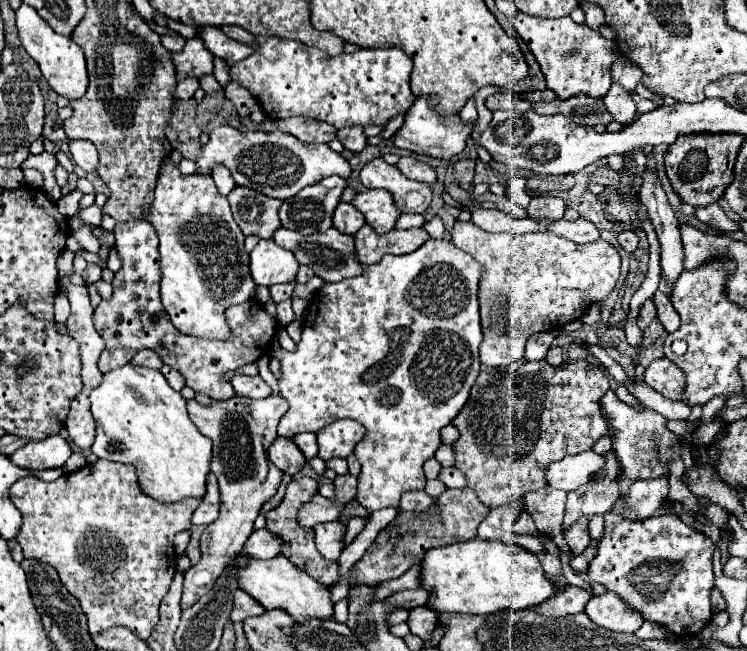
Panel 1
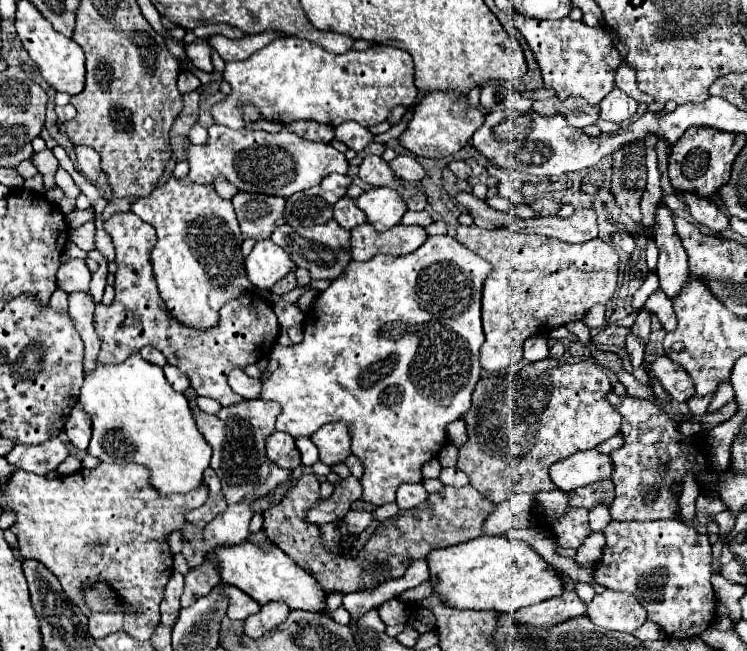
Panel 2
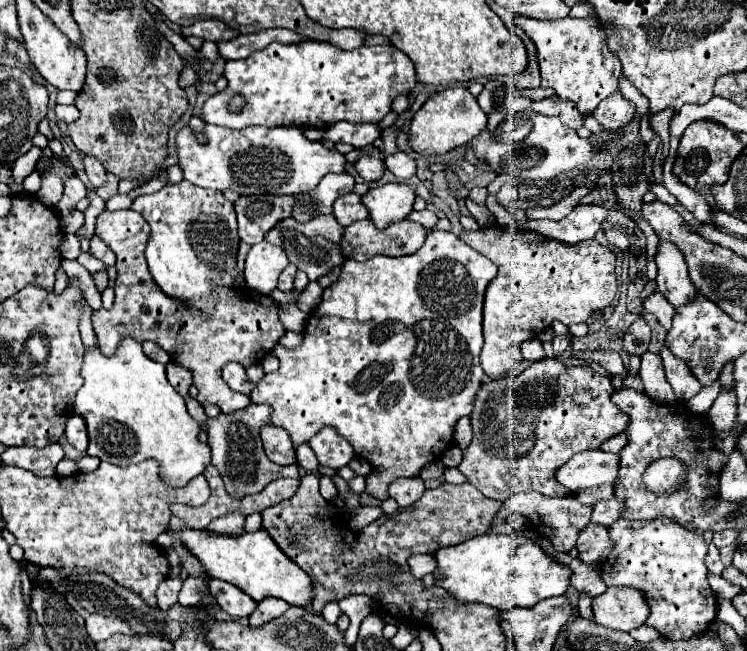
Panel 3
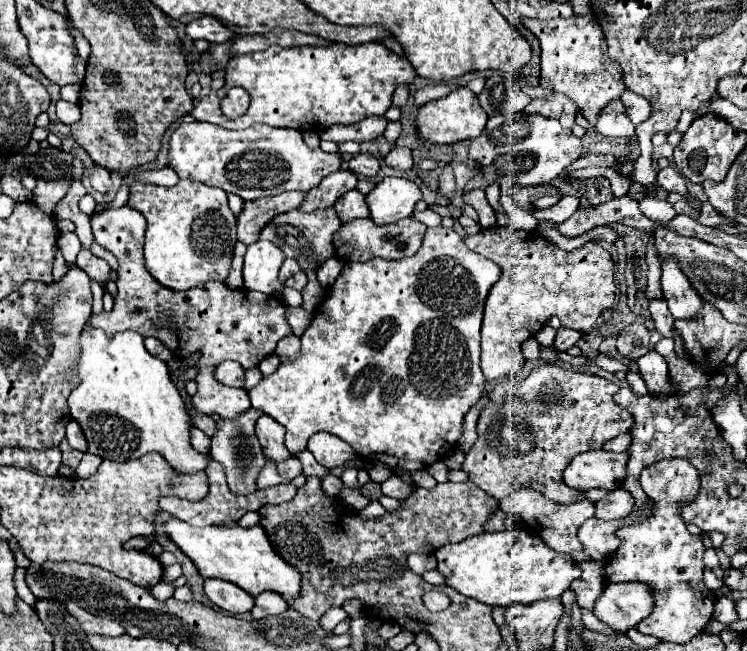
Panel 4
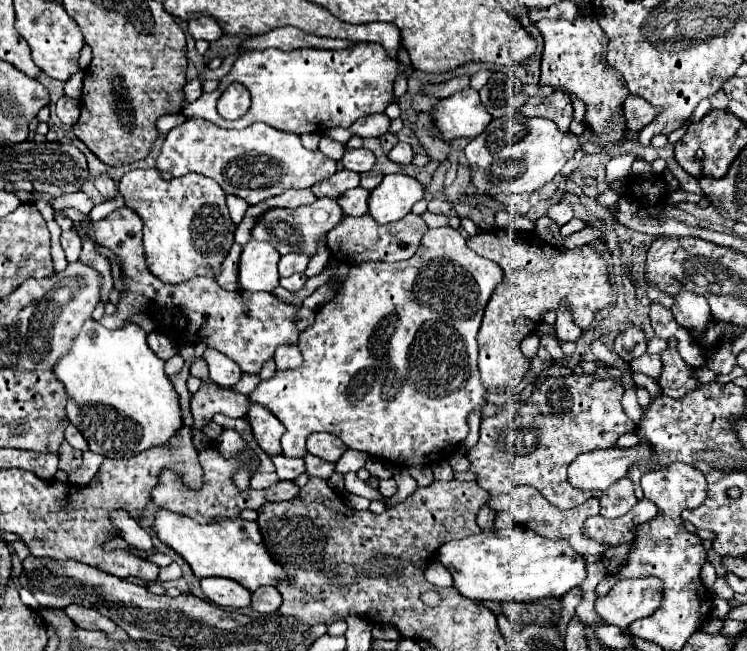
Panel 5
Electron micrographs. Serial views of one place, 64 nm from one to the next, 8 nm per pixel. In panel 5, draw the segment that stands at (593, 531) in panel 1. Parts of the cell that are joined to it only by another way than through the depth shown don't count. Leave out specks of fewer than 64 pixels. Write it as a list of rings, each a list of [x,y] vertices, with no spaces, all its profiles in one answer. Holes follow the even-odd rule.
[[[628,476],[624,480],[618,480],[600,496],[600,514],[606,518],[620,518],[624,516],[632,506],[636,504],[634,496],[634,484]]]

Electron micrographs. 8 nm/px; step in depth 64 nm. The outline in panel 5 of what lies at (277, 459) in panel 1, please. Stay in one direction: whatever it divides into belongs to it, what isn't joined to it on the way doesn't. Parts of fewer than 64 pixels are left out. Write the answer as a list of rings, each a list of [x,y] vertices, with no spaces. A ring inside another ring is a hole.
[[[248,402],[246,418],[252,426],[252,432],[266,454],[280,454],[280,436],[284,434],[284,426],[278,418],[274,418],[264,406],[256,402]]]

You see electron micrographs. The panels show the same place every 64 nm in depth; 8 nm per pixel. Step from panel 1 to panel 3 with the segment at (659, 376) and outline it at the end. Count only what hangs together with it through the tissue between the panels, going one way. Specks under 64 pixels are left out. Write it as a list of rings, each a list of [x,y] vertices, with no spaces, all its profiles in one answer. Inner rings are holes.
[[[666,344],[662,346],[660,356],[664,362],[666,380],[674,388],[674,394],[678,400],[690,400],[692,396],[696,396],[702,390],[702,384],[688,372],[688,364],[684,364],[684,360],[680,360],[678,356],[672,356],[672,352],[668,352]]]

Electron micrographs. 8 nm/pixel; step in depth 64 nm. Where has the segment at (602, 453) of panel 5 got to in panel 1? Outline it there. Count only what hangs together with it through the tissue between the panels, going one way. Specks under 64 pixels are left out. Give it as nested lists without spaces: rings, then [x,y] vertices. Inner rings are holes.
[[[594,450],[566,456],[564,460],[558,460],[546,468],[546,480],[548,486],[560,488],[566,492],[572,492],[580,488],[582,484],[590,482],[596,472],[604,468],[604,456],[596,454]]]

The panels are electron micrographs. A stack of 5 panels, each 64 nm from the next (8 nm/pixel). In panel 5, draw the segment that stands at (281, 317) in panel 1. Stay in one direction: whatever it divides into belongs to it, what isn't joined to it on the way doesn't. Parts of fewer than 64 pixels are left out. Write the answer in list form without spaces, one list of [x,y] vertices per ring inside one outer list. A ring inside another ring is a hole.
[[[300,308],[298,310],[298,320],[296,320],[296,326],[300,328],[300,330],[306,330],[306,328],[310,328],[314,324],[314,310],[308,310],[308,308]]]

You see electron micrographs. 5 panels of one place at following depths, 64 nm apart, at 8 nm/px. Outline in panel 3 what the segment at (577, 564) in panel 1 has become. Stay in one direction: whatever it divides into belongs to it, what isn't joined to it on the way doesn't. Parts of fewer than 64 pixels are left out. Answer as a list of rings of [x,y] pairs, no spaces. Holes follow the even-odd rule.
[[[588,524],[580,536],[578,536],[578,544],[576,544],[578,552],[580,552],[580,560],[588,562],[588,564],[600,564],[608,558],[608,552],[612,548],[612,540],[608,536],[608,526],[602,524]]]

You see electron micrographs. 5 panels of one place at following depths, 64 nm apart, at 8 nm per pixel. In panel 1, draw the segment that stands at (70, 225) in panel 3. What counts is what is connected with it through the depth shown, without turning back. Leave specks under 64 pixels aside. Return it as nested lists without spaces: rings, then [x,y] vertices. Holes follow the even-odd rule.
[[[94,204],[90,208],[82,208],[78,210],[76,218],[80,218],[84,224],[90,224],[90,226],[100,226],[100,220],[102,220],[102,210]]]

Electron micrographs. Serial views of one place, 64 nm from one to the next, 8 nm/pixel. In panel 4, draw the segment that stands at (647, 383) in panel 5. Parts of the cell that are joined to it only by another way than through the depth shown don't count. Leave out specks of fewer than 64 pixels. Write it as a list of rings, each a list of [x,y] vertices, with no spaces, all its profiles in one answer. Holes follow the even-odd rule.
[[[601,353],[595,359],[593,359],[593,361],[602,369],[612,373],[618,371],[623,371],[627,373],[630,369],[628,365],[625,365],[624,363],[608,356],[605,356]]]

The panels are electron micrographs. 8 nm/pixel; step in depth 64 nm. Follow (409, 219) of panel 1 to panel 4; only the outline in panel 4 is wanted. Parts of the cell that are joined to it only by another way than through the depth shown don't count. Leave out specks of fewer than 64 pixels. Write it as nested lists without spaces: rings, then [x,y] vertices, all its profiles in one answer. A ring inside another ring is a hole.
[[[424,210],[424,212],[414,212],[414,218],[416,218],[416,220],[420,220],[422,224],[426,224],[428,228],[434,228],[434,226],[438,226],[438,224],[442,222],[442,216],[440,216],[440,214],[436,214],[434,210]]]

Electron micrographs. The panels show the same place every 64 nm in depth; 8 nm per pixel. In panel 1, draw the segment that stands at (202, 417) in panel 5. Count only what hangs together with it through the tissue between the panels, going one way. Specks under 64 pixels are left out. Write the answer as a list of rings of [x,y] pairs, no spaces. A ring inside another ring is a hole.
[[[134,218],[116,222],[116,252],[122,260],[122,268],[114,274],[114,294],[110,300],[102,300],[94,310],[96,332],[106,342],[106,348],[98,360],[100,372],[124,366],[142,348],[152,348],[160,354],[164,364],[184,374],[186,384],[194,392],[202,392],[212,400],[228,400],[235,395],[230,383],[222,380],[226,372],[238,370],[244,364],[252,364],[260,358],[260,348],[270,348],[278,322],[270,316],[256,298],[232,306],[226,310],[226,324],[230,326],[228,340],[204,340],[198,336],[182,334],[172,322],[166,322],[166,312],[160,302],[160,266],[158,266],[158,236],[152,224]]]

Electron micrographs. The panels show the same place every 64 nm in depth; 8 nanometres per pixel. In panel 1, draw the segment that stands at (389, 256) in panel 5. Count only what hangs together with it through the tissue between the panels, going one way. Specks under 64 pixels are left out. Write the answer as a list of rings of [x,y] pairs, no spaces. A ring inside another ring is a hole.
[[[362,226],[356,234],[356,254],[362,264],[374,264],[384,254],[410,254],[418,250],[426,240],[428,232],[424,228],[410,230],[390,230],[386,234],[376,234],[372,226]]]

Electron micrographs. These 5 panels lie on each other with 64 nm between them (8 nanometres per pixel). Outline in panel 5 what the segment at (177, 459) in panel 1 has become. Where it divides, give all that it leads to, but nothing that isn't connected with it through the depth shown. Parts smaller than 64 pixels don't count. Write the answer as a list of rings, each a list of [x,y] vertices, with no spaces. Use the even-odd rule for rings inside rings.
[[[92,318],[86,320],[68,354],[54,364],[54,374],[64,384],[68,394],[66,412],[70,424],[80,430],[92,452],[106,458],[132,458],[144,448],[168,444],[170,436],[182,428],[178,394],[164,374],[164,362],[148,348],[144,328],[134,322],[110,330]]]

